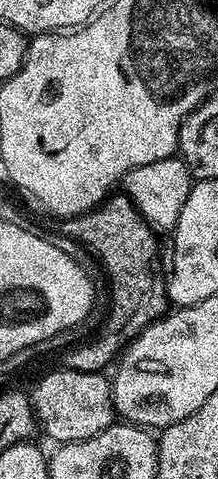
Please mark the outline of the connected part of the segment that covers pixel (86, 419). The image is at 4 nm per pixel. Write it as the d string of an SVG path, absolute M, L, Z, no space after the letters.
M68 366L62 368L60 372L41 377L35 384L35 392L30 393L38 427L49 439L55 440L56 445L93 438L117 420L111 381L102 371L78 372Z

